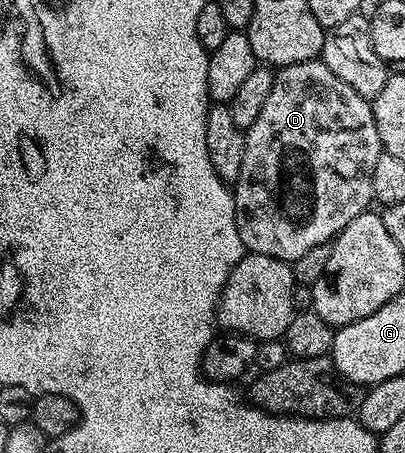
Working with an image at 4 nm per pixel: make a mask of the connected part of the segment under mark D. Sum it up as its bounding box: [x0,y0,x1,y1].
[233,60,384,264]

